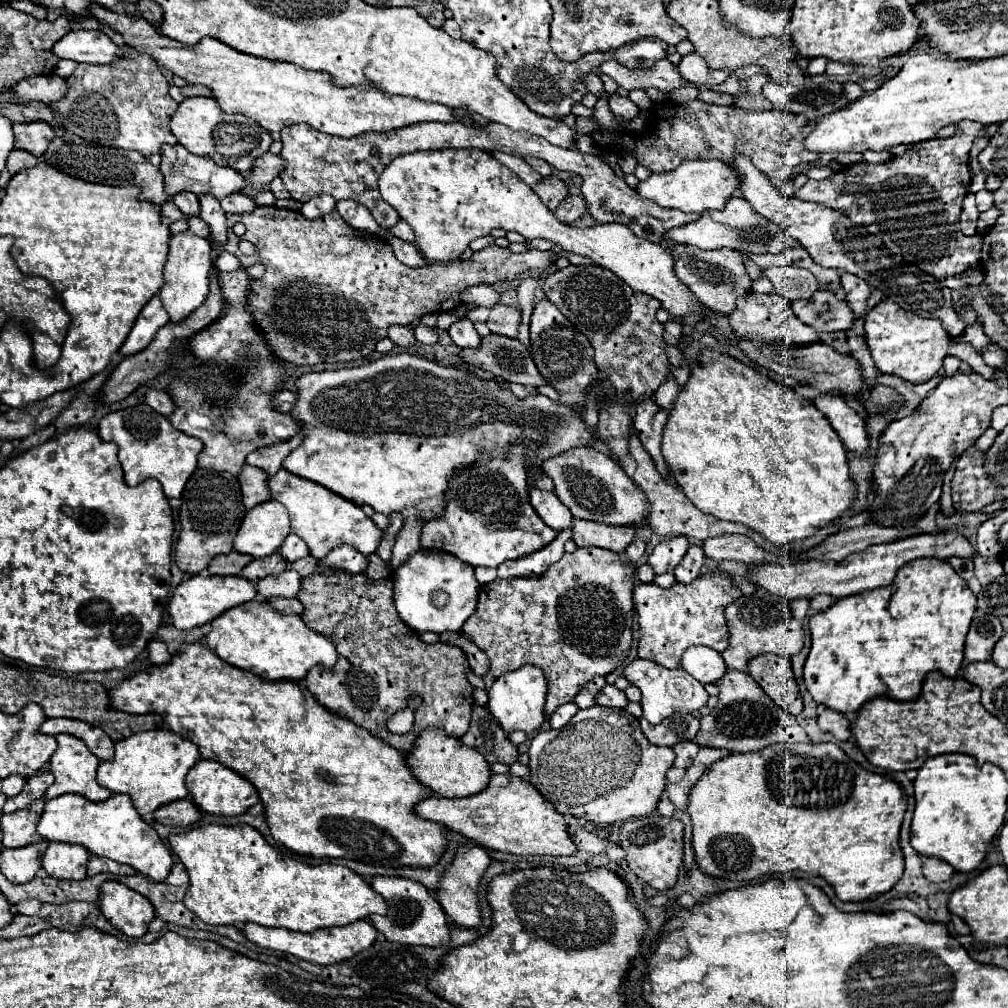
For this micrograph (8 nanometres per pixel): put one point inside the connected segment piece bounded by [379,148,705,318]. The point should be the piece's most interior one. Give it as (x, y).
(449, 197)

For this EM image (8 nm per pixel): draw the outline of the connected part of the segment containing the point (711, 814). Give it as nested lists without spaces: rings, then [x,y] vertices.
[[[833,742],[773,744],[773,746],[757,750],[757,752],[729,754],[729,756],[713,762],[711,768],[701,774],[697,784],[691,788],[689,800],[687,800],[687,812],[689,812],[691,822],[693,822],[693,848],[695,848],[697,864],[705,874],[711,874],[717,878],[747,882],[747,880],[759,878],[763,874],[779,874],[779,872],[801,870],[801,872],[809,872],[809,874],[817,874],[817,876],[825,878],[833,886],[837,898],[843,902],[861,902],[861,900],[869,900],[873,896],[885,894],[903,876],[903,856],[893,856],[893,850],[899,844],[899,830],[901,830],[905,808],[907,808],[907,796],[903,794],[903,790],[897,782],[861,768],[855,760],[851,760]]]

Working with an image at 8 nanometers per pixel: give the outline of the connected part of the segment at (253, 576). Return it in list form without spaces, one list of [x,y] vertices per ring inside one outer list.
[[[275,552],[275,554],[267,556],[267,558],[257,558],[257,560],[253,560],[249,566],[243,568],[241,576],[243,576],[245,580],[257,584],[257,580],[261,580],[261,578],[265,578],[265,576],[279,576],[279,574],[285,570],[285,566],[287,566],[287,562],[281,560],[281,554],[279,554],[279,552]]]

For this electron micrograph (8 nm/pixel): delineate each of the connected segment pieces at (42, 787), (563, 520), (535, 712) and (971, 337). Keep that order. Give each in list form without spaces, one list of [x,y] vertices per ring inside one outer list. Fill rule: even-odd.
[[[39,772],[39,774],[31,776],[31,778],[25,782],[23,790],[21,790],[17,796],[7,798],[7,802],[5,802],[5,806],[3,806],[3,812],[5,812],[5,814],[7,814],[7,812],[15,812],[15,810],[19,810],[19,808],[29,806],[29,804],[31,804],[33,800],[37,800],[37,798],[45,798],[45,790],[47,790],[51,784],[53,784],[53,774],[51,774],[51,772]]]
[[[531,488],[529,492],[531,506],[539,514],[539,518],[553,530],[561,532],[565,528],[571,528],[571,512],[561,504],[561,500],[553,492],[545,492],[539,488]]]
[[[523,666],[513,672],[505,672],[499,676],[491,690],[489,690],[489,712],[499,720],[505,732],[523,730],[527,734],[541,728],[545,722],[545,696],[547,696],[547,680],[541,668],[537,666]]]
[[[975,322],[975,324],[971,324],[971,326],[967,326],[967,328],[965,328],[963,342],[973,344],[973,346],[975,346],[979,352],[983,352],[983,350],[985,350],[985,348],[991,344],[991,340],[985,336],[983,326],[981,326],[979,322]]]

